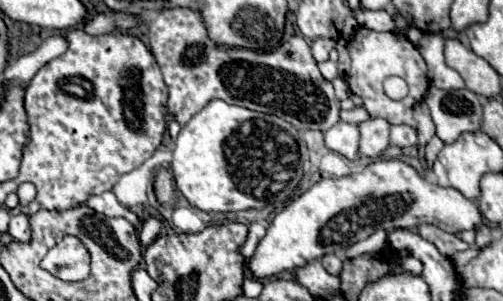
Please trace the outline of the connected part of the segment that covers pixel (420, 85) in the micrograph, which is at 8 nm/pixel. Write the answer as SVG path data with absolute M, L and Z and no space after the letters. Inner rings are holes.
M358 27L356 33L352 35L352 39L348 41L348 51L350 51L352 63L350 63L350 69L344 79L348 81L350 91L362 99L370 117L382 117L392 125L396 125L396 123L414 125L412 107L424 99L428 85L430 85L428 77L426 77L426 63L424 63L422 55L418 53L418 47L414 47L406 37L396 37L396 33L378 33L372 29ZM392 75L408 79L410 93L402 101L392 101L384 95L382 83L386 77L392 77Z

